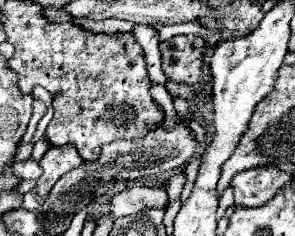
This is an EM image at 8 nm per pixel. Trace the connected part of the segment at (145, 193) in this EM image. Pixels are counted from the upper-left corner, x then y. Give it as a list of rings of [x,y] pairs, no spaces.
[[[133,187],[117,193],[111,199],[111,213],[113,217],[125,217],[131,213],[139,213],[143,209],[165,209],[169,205],[167,191],[163,189],[149,189],[149,187]]]

